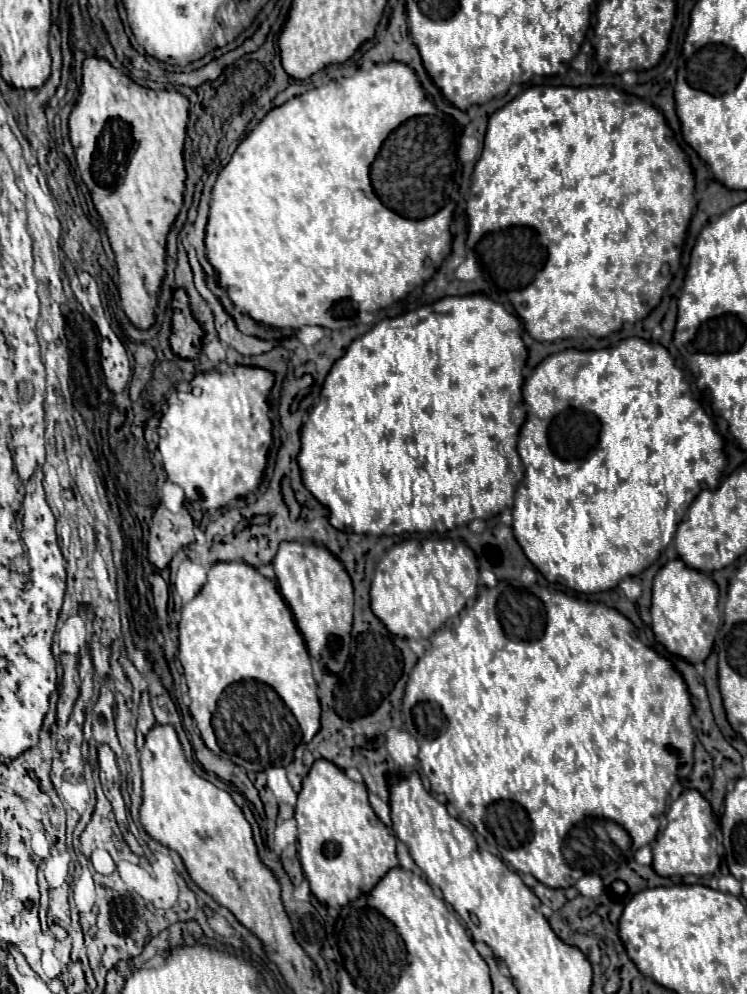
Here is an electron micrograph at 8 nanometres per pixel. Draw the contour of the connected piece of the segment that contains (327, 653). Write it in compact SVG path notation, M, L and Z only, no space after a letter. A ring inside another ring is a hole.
M285 541L279 545L273 569L279 591L293 611L309 655L339 675L347 665L353 625L353 587L341 561L315 543L303 545L297 541Z

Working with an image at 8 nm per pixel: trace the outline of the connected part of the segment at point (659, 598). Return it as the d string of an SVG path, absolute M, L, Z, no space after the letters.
M673 559L663 569L659 569L653 581L651 629L667 653L681 657L691 665L703 663L709 657L721 621L717 597L717 585L707 575L685 567L681 559Z

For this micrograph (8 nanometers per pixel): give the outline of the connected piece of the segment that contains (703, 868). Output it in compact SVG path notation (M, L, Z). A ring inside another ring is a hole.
M687 789L679 795L677 801L669 805L667 811L667 827L657 837L653 847L653 869L661 877L673 875L703 875L714 873L720 865L720 857L716 852L718 840L715 838L715 817L709 801L695 789Z

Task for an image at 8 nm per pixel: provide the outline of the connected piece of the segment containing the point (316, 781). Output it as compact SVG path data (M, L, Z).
M319 759L313 763L309 775L303 779L303 789L299 791L299 799L295 805L295 821L299 829L299 859L305 873L305 879L309 881L311 893L317 897L319 903L325 903L329 907L343 907L357 897L369 893L375 883L397 865L395 857L395 837L389 835L389 829L379 821L379 817L373 813L367 789L363 783L351 781L343 769L335 767L333 763Z

